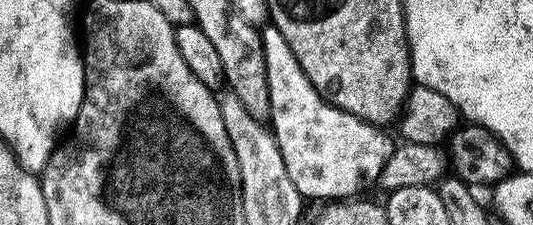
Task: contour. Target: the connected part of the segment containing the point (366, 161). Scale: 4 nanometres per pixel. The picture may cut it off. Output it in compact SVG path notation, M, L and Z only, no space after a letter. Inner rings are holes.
M268 25L263 28L266 85L270 89L270 130L286 161L286 173L305 200L356 197L363 187L377 182L394 148L379 126L364 123L358 117L335 107L316 92L302 73L298 57L286 45L286 37ZM347 195L352 195L348 196Z

